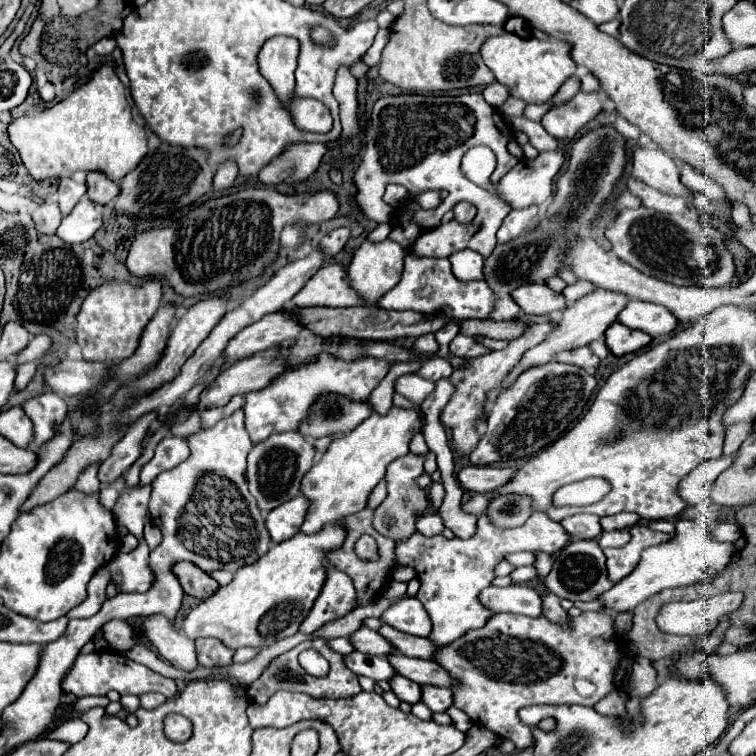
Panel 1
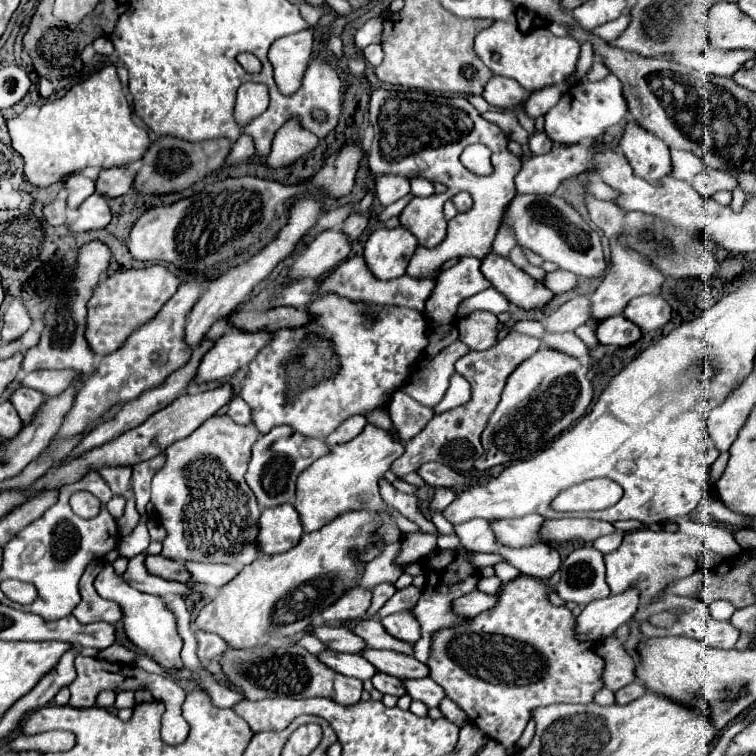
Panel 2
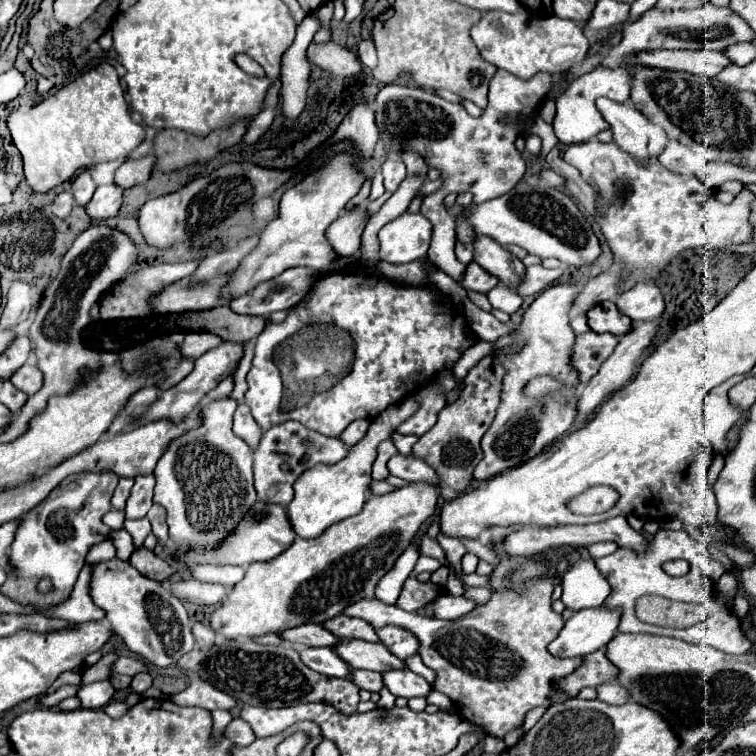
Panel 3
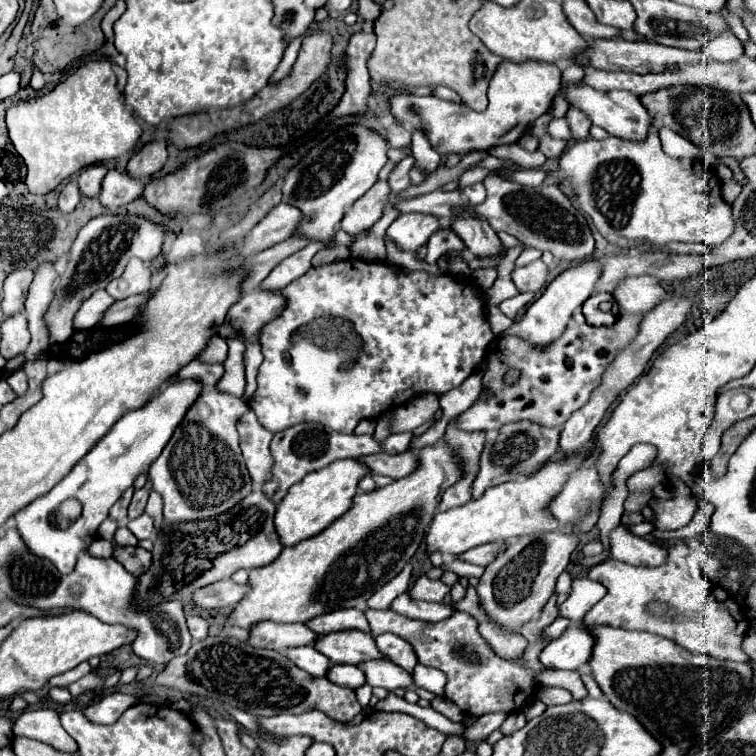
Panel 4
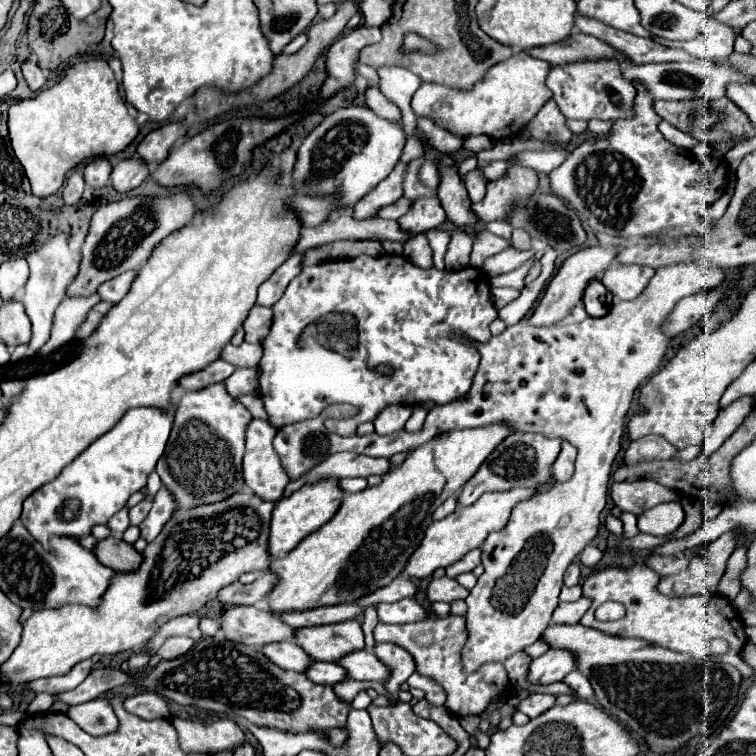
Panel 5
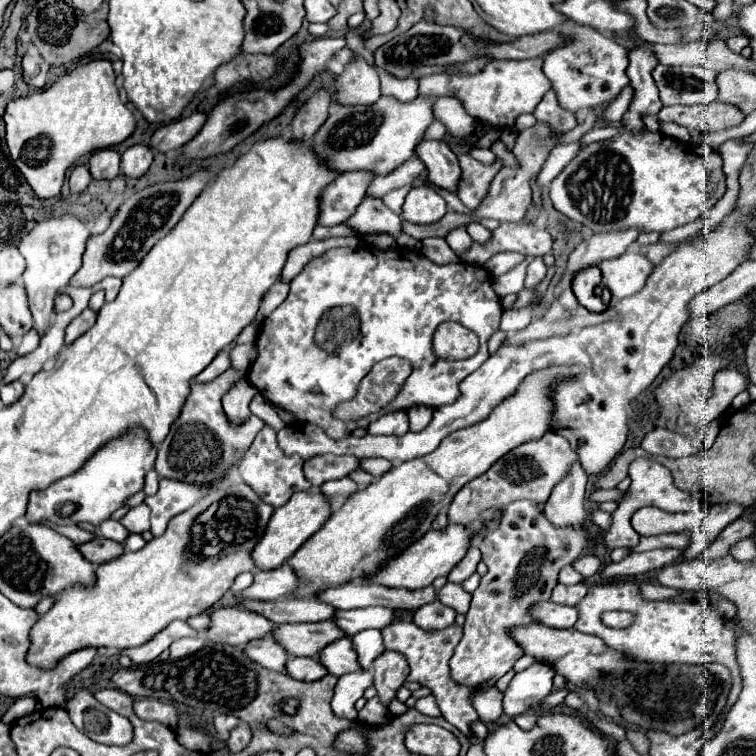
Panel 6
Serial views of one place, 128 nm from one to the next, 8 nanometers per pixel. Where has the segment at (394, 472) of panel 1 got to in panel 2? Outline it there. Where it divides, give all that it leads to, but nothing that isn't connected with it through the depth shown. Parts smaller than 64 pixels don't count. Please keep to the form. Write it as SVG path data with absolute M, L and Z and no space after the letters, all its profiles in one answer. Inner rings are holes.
M580 294L564 302L546 320L548 332L568 332L576 330L580 324L588 322L588 294ZM512 332L488 350L468 352L466 356L462 356L456 362L456 372L462 374L472 384L472 398L454 410L436 414L434 420L430 420L428 426L418 436L414 436L412 440L406 442L404 454L392 464L392 470L396 472L396 476L402 478L408 472L414 472L416 468L420 468L420 464L432 462L432 460L452 468L454 472L472 470L474 462L484 454L482 444L480 444L480 434L486 428L486 422L488 422L490 414L494 412L496 404L500 402L500 394L506 386L508 376L516 370L516 366L520 362L530 358L540 346L542 346L542 342L538 338Z

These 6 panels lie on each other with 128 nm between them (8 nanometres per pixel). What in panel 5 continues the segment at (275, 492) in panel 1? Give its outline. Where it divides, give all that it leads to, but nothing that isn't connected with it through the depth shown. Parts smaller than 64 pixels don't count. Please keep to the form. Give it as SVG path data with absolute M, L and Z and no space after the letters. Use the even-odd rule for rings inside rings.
M706 260L678 262L678 264L670 264L670 268L656 270L640 300L628 300L628 302L620 300L602 318L586 318L580 324L558 324L548 328L536 328L532 324L526 324L526 320L508 326L500 336L492 336L490 342L476 346L482 360L472 380L472 388L468 390L468 396L454 400L452 404L436 404L428 412L426 422L418 432L400 430L392 436L380 436L374 432L368 436L342 438L338 434L328 432L322 424L322 418L314 418L314 420L302 420L280 428L274 438L274 450L278 452L288 476L296 480L308 468L316 466L320 460L336 452L348 450L348 452L366 454L374 458L390 458L398 452L410 454L412 450L424 446L440 432L478 428L494 422L508 422L520 432L540 432L548 438L562 438L568 440L572 446L576 446L578 458L576 458L576 472L572 480L564 484L554 484L550 490L536 492L532 498L516 504L506 528L492 532L482 544L484 574L478 578L478 584L470 590L470 596L466 600L468 640L462 650L462 666L464 672L476 672L484 664L504 662L508 656L534 644L540 638L540 634L550 626L552 612L558 606L558 594L562 588L564 570L568 568L570 562L574 562L574 558L590 544L590 540L598 532L600 512L606 506L612 462L620 452L620 438L626 430L626 414L630 410L636 390L652 374L658 372L672 340L670 336L664 336L660 324L668 320L668 312L672 312L672 308L682 298L708 288L716 288L720 282L724 282L724 276L726 274L722 268Z

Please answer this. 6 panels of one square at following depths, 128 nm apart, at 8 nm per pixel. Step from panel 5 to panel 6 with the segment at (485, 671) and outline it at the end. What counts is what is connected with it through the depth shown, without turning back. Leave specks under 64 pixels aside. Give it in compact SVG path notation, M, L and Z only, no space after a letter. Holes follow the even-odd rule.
M398 620L392 622L390 626L382 628L382 636L384 636L384 646L392 652L400 652L410 666L410 682L420 682L422 686L428 686L432 690L432 694L436 696L436 704L442 710L442 716L456 726L464 736L472 736L472 722L478 720L476 710L470 704L470 696L472 696L472 688L464 688L452 682L450 678L450 666L448 660L452 658L452 652L456 648L456 644L460 642L462 636L462 628L458 624L452 624L440 632L424 632L420 630L414 622L406 622L406 620Z

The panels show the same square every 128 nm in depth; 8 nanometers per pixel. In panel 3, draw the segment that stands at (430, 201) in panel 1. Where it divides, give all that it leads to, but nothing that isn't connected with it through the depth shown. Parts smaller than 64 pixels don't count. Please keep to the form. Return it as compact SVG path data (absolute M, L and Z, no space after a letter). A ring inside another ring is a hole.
M402 152L402 162L408 168L408 174L424 174L428 170L424 158L416 152Z

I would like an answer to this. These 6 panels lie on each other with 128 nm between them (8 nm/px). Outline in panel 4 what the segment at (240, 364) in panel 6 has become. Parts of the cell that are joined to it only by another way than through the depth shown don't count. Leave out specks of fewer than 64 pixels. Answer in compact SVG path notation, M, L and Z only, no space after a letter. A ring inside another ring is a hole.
M212 336L208 340L206 350L198 356L198 360L208 362L208 364L216 364L216 362L222 364L226 358L228 358L228 346L226 346L226 340L220 336Z

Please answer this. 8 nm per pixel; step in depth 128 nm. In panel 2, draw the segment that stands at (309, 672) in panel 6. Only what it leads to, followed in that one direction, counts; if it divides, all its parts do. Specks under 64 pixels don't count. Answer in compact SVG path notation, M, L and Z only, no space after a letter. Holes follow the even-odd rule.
M376 672L376 674L372 676L372 686L374 686L378 692L382 692L382 694L392 694L392 696L402 696L402 694L406 694L406 690L404 690L404 686L400 684L398 678L392 678L392 676L382 674L382 672Z

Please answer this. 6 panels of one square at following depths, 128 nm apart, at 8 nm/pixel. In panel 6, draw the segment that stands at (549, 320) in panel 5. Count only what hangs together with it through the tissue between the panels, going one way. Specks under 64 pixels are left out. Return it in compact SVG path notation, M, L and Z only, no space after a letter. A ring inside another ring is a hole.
M628 228L624 232L598 232L588 240L582 240L576 250L568 258L568 272L566 276L572 278L578 270L600 264L602 260L622 256L626 248L638 238L640 228Z

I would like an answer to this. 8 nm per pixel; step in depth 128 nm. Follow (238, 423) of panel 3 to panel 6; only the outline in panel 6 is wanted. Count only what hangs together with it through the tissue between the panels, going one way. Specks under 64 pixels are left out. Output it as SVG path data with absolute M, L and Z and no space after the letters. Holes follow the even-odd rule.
M264 426L256 440L252 442L252 446L246 450L240 466L238 466L238 472L242 476L242 480L254 488L254 492L264 500L268 502L270 506L278 508L278 506L284 506L290 496L294 492L302 492L302 490L310 490L312 484L308 484L308 478L304 476L302 472L302 464L304 460L300 456L286 456L278 442L276 442L276 432L270 428L270 426Z

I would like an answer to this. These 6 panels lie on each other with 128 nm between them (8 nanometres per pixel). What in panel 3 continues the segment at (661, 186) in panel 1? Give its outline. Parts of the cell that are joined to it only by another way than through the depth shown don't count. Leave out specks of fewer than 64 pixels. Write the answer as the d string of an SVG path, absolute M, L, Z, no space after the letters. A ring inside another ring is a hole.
M598 98L596 108L610 124L614 142L640 162L650 156L658 156L664 150L668 142L666 132L660 126L650 124L638 108L630 106L628 102L620 104L606 98Z

